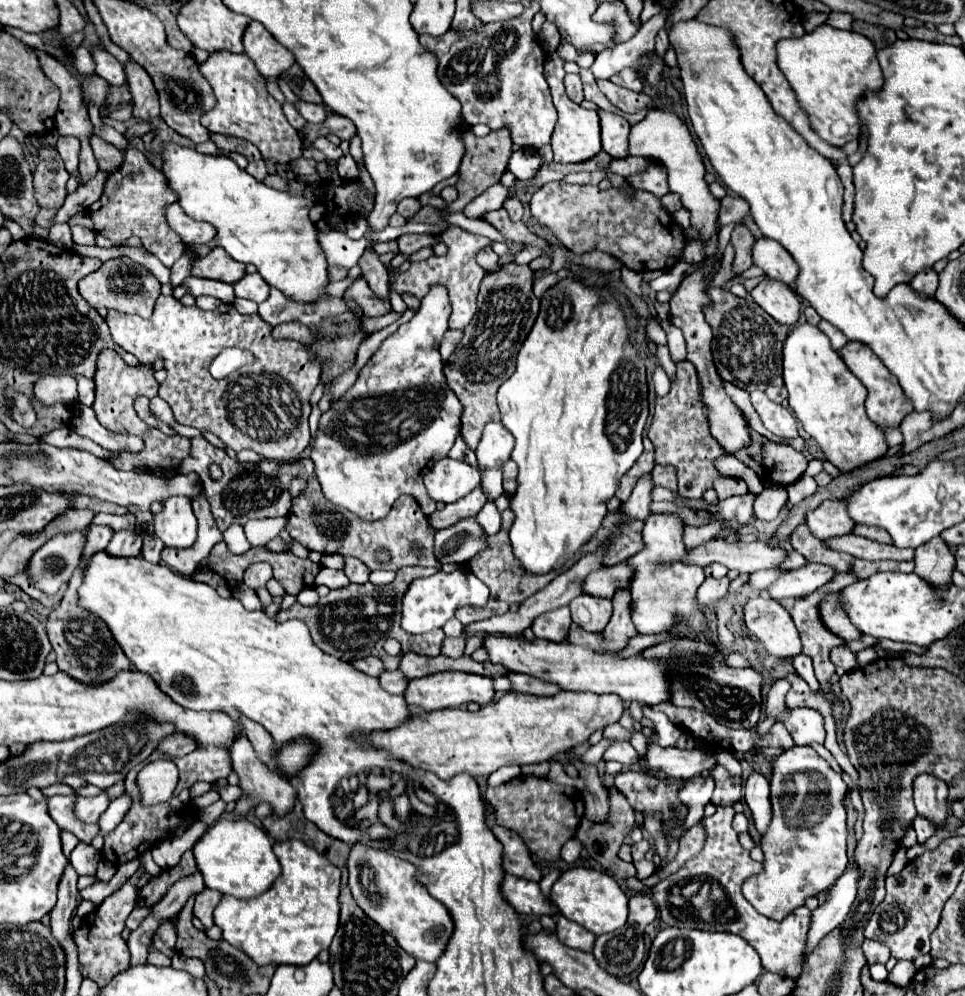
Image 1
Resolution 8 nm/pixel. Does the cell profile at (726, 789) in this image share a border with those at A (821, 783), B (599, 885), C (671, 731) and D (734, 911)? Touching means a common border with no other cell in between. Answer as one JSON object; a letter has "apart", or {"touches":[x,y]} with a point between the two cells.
{"A":"apart","B":"apart","C":"apart","D":{"touches":[725,806]}}

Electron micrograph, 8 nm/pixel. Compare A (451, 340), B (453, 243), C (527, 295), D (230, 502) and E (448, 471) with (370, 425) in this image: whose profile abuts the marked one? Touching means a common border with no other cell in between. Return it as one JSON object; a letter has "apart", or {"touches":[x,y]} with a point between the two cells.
{"A":{"touches":[438,346]},"B":{"touches":[449,299]},"C":{"touches":[456,395]},"D":{"touches":[313,465]},"E":{"touches":[424,482]}}

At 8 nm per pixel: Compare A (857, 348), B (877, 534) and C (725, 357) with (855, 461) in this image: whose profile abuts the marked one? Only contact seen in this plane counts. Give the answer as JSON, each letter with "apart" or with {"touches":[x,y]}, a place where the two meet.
{"A":{"touches":[863,386]},"B":"apart","C":{"touches":[782,356]}}

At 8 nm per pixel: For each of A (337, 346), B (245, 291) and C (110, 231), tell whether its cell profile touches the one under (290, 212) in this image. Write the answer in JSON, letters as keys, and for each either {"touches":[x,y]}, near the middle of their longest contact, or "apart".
{"A":{"touches":[310,303]},"B":{"touches":[263,279]},"C":{"touches":[169,185]}}

